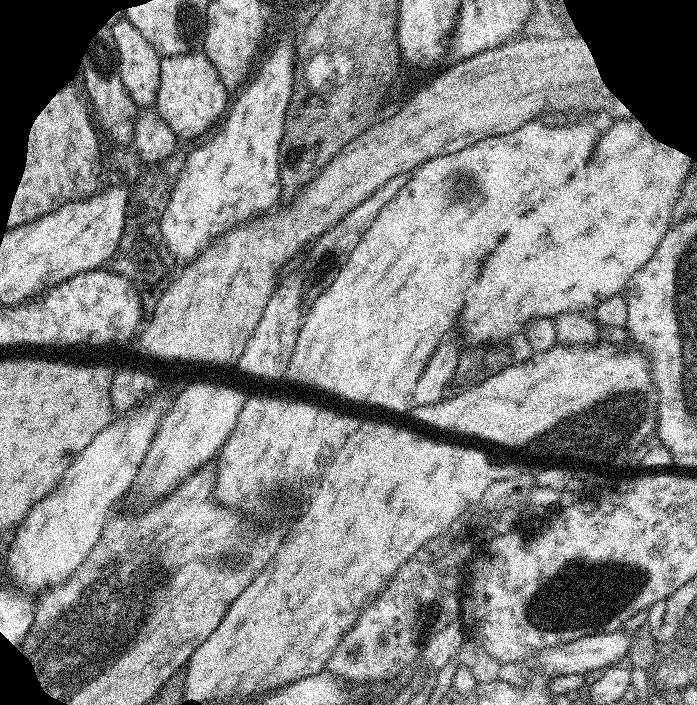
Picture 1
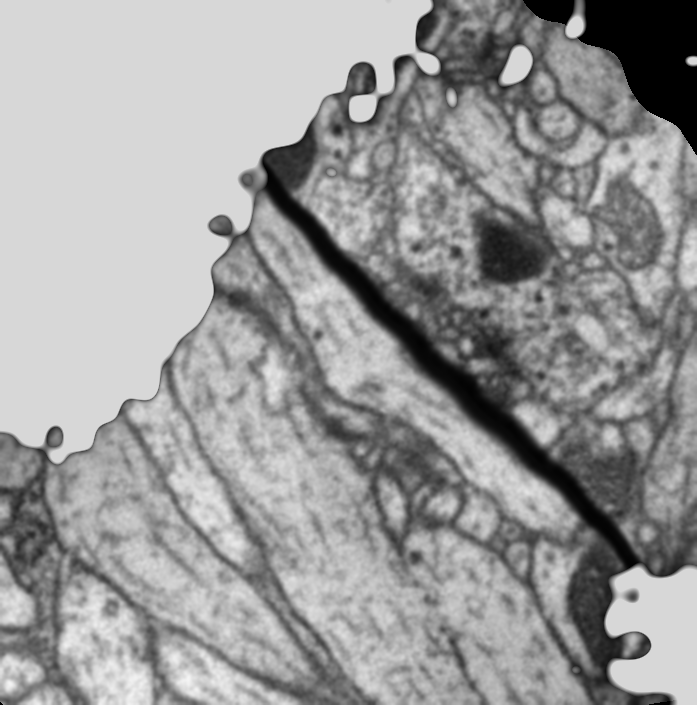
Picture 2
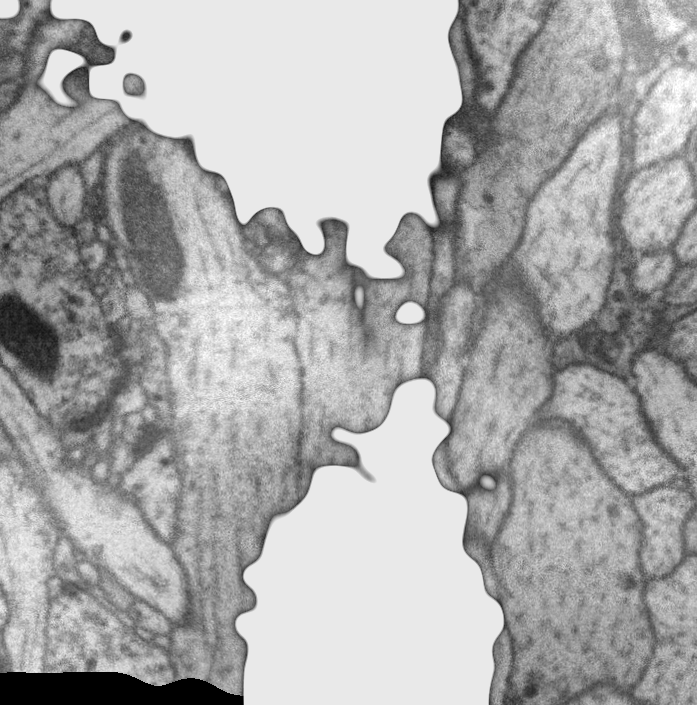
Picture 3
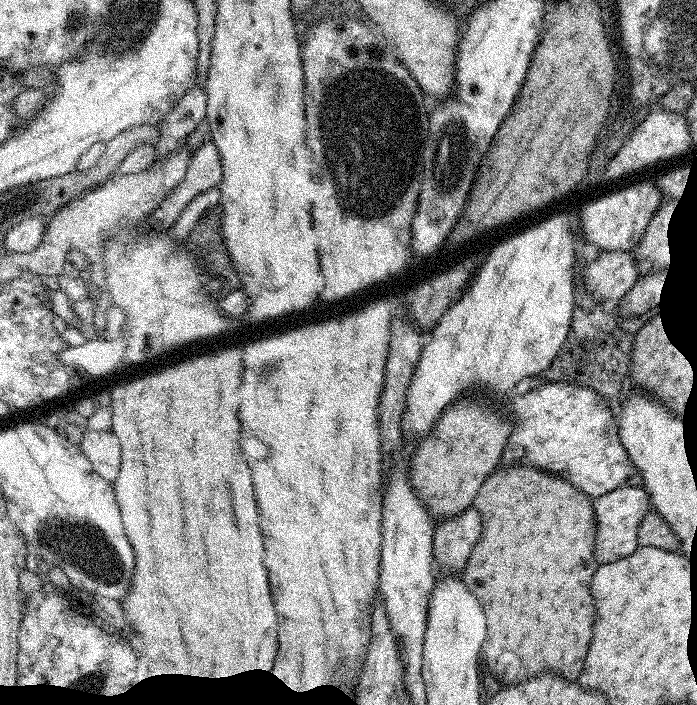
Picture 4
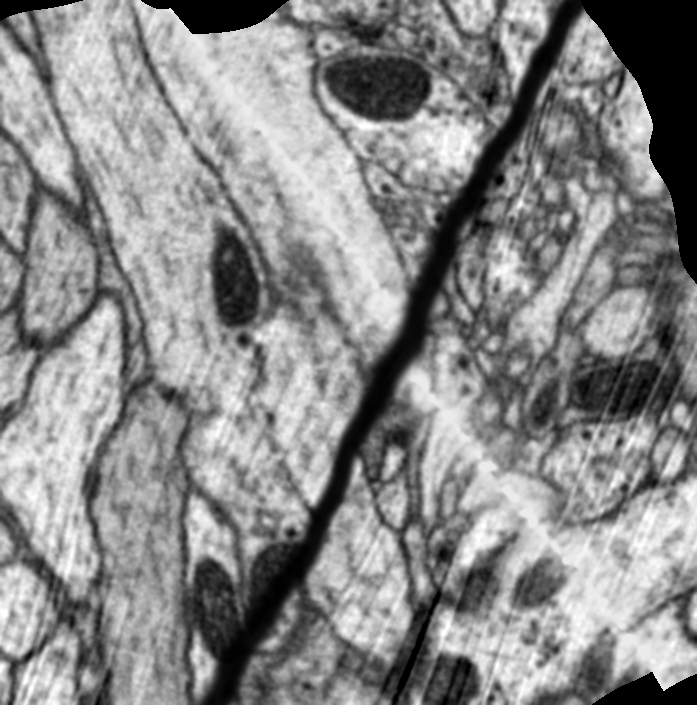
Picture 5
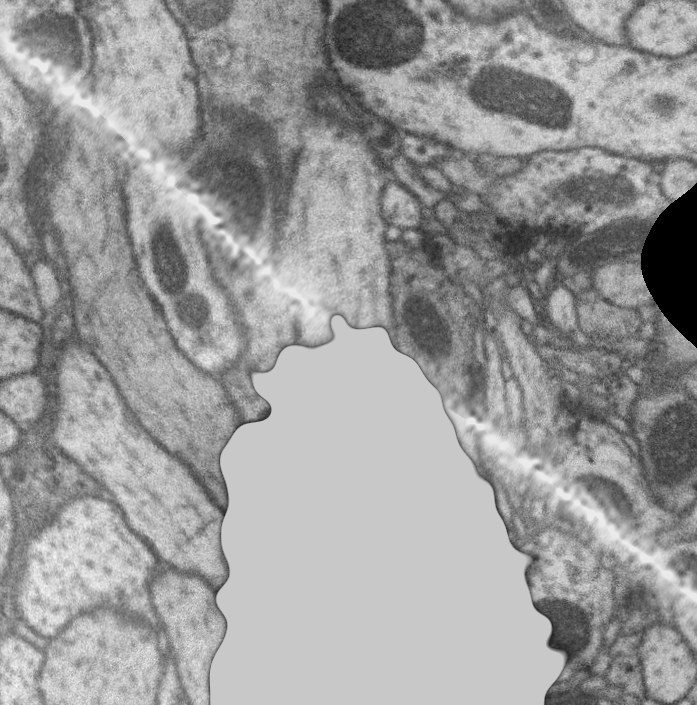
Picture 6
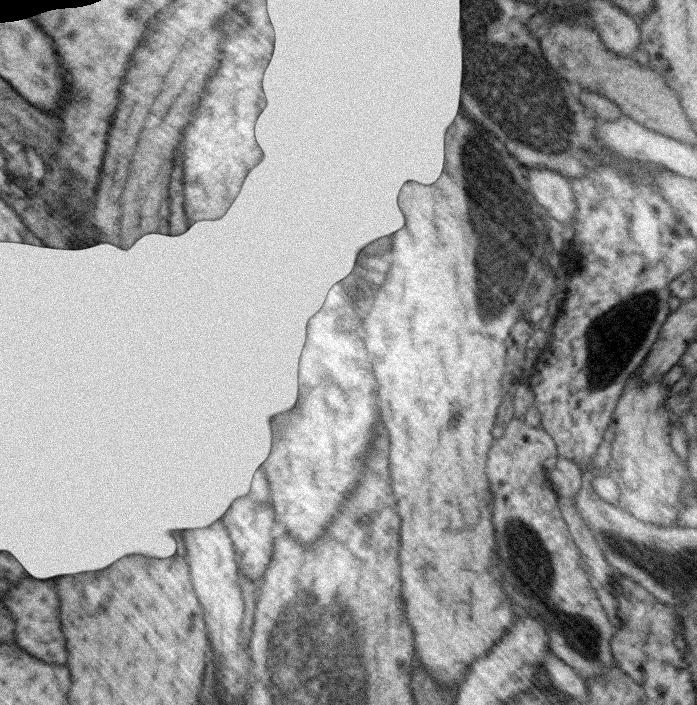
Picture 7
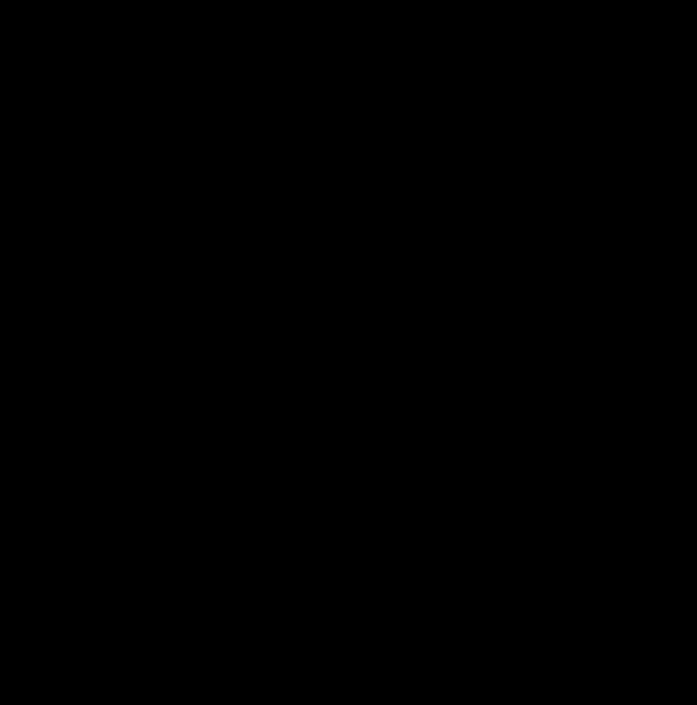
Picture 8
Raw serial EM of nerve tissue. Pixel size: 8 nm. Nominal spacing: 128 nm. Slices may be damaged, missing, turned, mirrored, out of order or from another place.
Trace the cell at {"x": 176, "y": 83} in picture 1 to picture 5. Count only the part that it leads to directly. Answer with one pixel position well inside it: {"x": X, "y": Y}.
{"x": 16, "y": 608}

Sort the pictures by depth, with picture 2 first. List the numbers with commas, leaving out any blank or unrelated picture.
2, 7, 1, 3, 4, 5, 6

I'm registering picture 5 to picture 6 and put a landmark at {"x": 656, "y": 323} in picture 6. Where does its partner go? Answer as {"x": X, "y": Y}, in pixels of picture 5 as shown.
{"x": 609, "y": 274}

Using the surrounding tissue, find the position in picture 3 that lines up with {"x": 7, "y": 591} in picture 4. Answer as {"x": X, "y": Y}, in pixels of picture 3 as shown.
{"x": 39, "y": 594}

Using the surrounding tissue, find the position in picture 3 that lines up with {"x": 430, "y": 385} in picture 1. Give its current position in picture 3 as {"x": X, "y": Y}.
{"x": 283, "y": 249}

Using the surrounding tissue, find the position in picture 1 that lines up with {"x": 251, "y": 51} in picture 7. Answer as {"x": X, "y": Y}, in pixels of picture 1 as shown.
{"x": 540, "y": 142}

